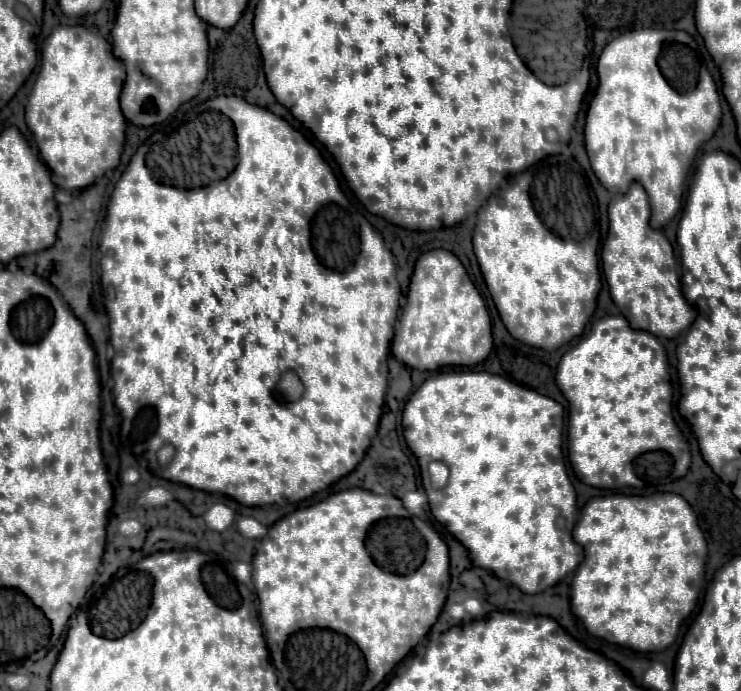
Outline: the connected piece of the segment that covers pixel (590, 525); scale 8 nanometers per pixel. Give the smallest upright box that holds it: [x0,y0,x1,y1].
[572,492,708,652]

